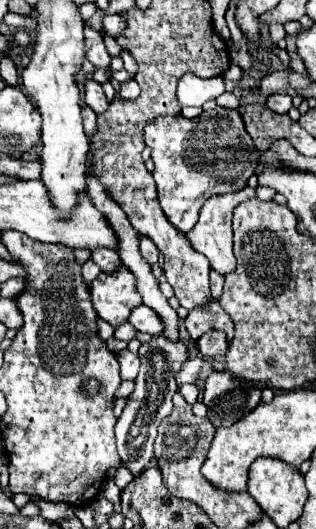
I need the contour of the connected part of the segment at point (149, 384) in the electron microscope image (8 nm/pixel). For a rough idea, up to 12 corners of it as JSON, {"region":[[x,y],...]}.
{"region":[[182,342],[142,344],[136,388],[116,422],[122,466],[138,478],[172,410]]}

